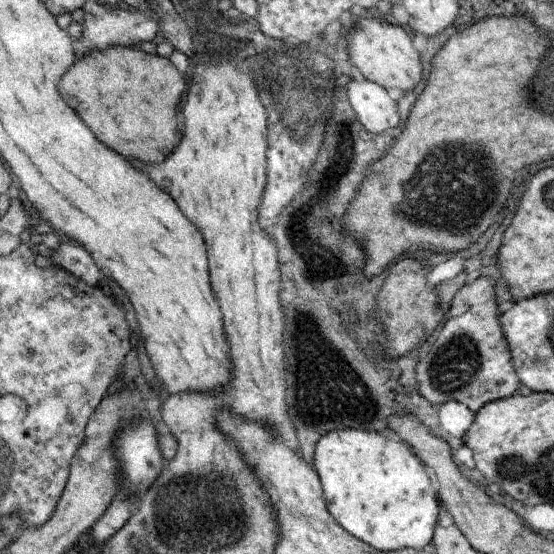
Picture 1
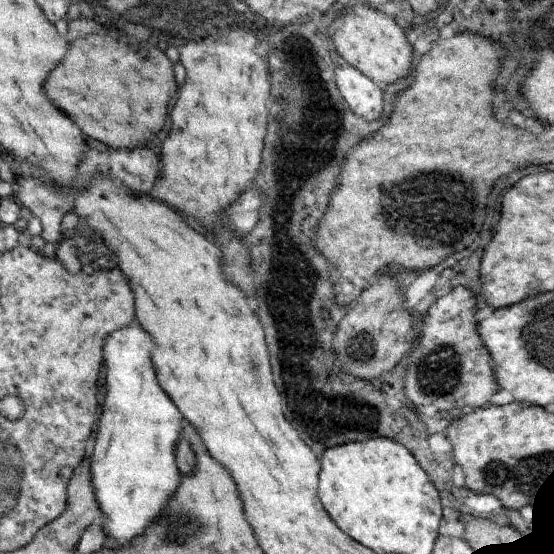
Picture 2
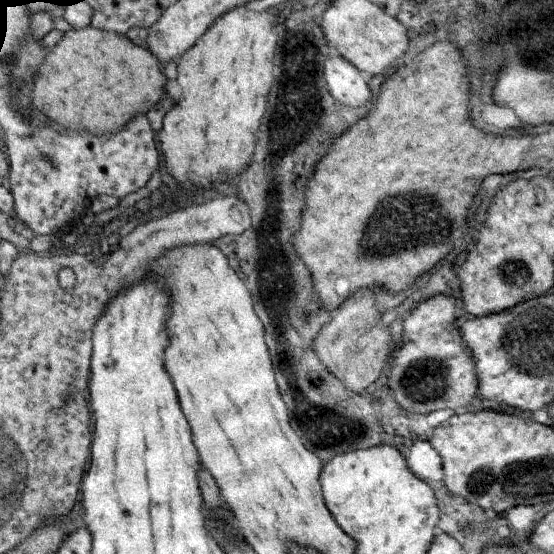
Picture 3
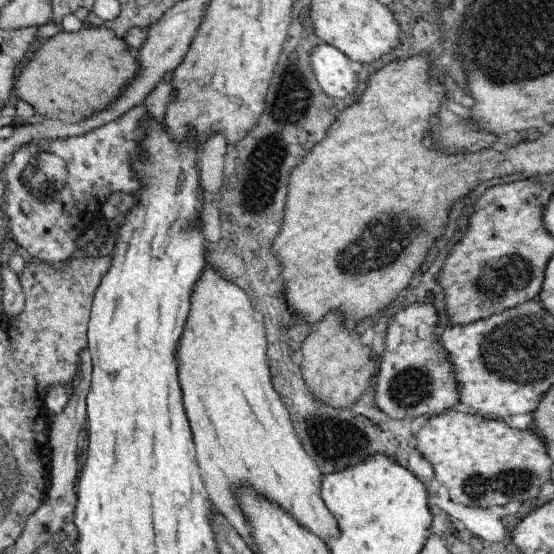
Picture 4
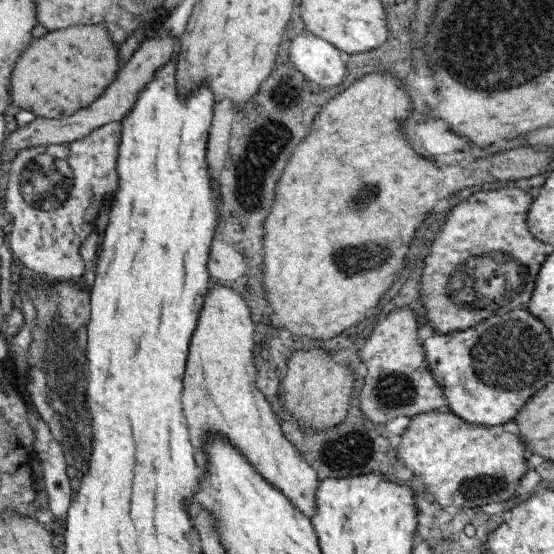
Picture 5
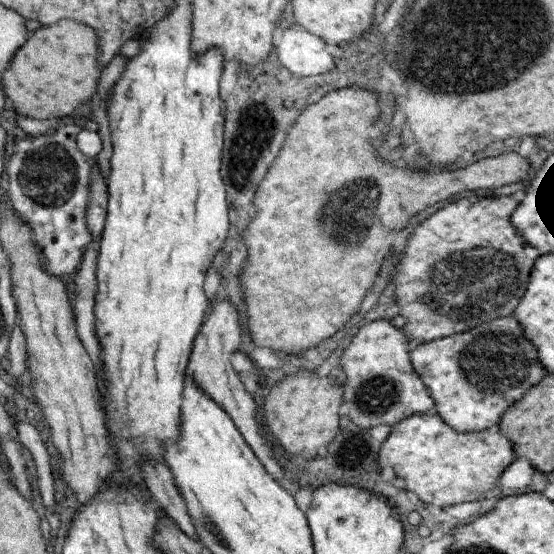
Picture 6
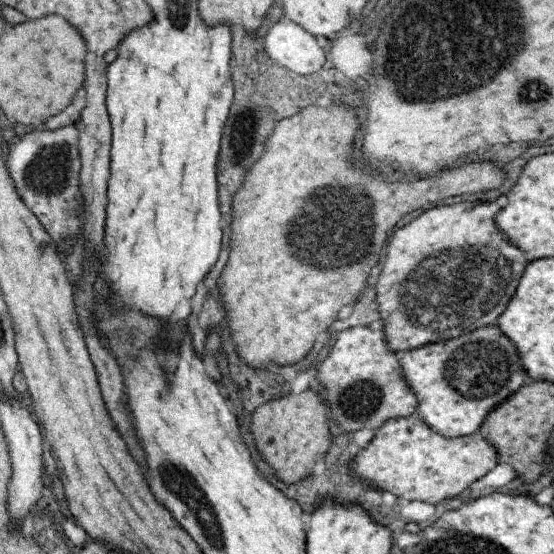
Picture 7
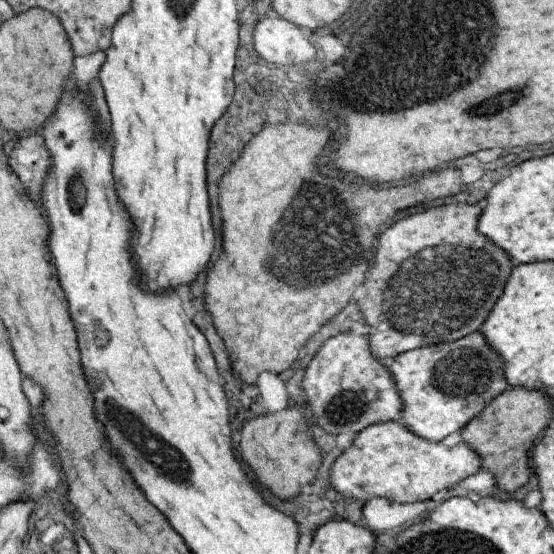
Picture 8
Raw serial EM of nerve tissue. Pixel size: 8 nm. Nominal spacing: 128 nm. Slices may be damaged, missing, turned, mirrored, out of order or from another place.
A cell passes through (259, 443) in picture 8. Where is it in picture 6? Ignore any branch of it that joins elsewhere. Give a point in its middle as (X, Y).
(304, 412)

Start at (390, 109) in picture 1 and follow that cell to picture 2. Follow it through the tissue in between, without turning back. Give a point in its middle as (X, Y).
(365, 96)

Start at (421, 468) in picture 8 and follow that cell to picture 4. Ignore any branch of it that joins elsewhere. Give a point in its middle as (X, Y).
(482, 462)

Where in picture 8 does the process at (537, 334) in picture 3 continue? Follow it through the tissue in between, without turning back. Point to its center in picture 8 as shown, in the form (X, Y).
(445, 386)

